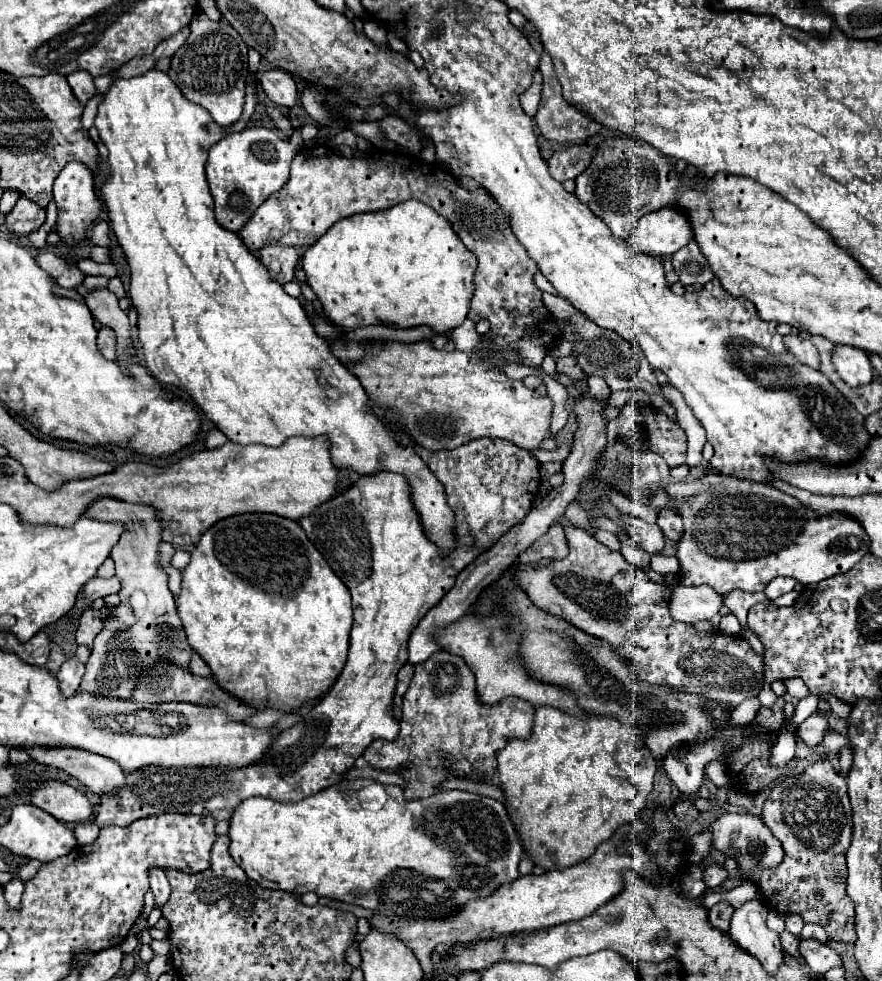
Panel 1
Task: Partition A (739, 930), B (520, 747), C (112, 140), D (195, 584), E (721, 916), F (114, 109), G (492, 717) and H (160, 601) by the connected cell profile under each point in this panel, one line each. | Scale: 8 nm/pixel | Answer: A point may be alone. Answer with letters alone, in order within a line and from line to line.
A
B
C F
D
E
G
H

